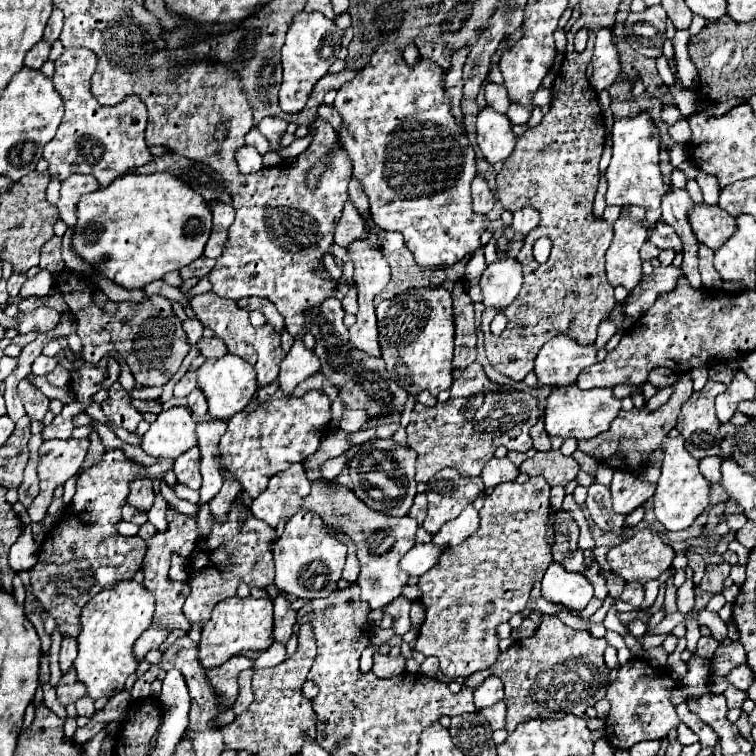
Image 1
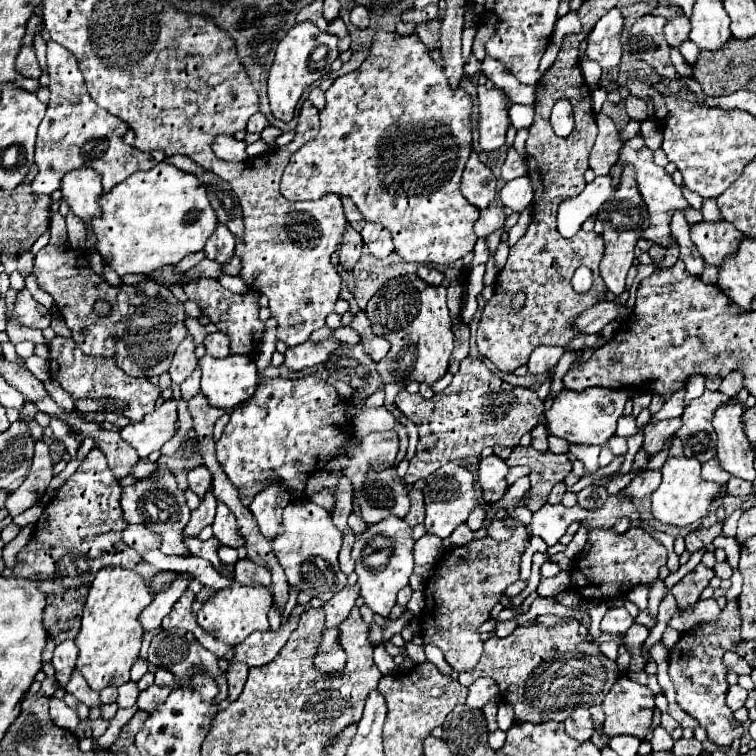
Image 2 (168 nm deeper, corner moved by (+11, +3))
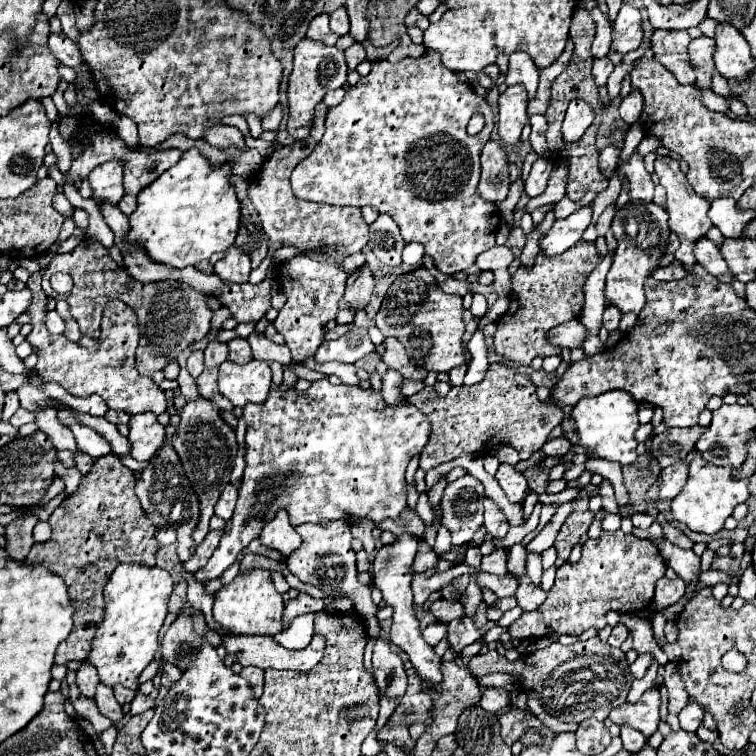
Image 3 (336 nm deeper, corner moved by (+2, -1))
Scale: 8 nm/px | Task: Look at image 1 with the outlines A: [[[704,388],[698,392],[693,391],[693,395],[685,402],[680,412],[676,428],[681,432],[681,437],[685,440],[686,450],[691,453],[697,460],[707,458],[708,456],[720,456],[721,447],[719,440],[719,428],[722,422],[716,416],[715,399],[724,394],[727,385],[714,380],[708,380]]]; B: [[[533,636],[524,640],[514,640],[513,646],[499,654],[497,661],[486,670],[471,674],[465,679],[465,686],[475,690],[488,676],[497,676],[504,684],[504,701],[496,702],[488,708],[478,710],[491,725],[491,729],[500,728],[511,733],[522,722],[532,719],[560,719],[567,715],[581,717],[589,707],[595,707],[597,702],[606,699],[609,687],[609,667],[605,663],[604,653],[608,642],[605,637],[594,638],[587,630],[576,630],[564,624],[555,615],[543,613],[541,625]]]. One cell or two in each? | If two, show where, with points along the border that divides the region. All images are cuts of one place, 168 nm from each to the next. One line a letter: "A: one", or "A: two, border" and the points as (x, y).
A: one
B: two, border (504, 700), (505, 714), (504, 728)

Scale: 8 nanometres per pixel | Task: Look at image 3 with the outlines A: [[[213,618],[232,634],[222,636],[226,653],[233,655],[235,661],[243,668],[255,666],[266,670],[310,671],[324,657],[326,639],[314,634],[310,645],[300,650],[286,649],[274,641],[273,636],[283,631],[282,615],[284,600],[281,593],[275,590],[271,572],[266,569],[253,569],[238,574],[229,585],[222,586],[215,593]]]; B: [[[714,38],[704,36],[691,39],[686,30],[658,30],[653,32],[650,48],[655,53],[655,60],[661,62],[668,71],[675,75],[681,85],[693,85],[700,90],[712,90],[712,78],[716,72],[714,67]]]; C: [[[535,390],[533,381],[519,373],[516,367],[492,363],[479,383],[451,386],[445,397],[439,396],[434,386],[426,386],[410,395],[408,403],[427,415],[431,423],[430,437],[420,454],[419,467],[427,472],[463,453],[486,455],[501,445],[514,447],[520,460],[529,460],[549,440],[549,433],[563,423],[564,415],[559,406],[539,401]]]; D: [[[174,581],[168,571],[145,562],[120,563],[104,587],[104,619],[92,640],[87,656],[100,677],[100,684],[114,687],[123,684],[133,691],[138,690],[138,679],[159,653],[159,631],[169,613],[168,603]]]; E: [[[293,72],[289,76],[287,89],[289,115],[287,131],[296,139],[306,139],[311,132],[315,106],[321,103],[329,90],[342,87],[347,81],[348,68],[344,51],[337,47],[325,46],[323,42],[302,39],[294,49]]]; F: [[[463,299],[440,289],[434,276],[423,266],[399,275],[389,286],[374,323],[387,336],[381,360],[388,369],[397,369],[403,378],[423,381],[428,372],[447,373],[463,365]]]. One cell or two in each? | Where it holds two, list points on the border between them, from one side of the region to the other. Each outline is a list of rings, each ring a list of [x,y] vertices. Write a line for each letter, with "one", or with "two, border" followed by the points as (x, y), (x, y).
A: two, border (232, 636), (241, 634), (269, 634), (272, 636)
B: two, border (692, 39), (688, 44), (687, 53), (695, 75), (694, 83)
C: one
D: one
E: one
F: two, border (387, 337), (392, 336), (396, 338), (404, 347), (407, 356), (427, 372)

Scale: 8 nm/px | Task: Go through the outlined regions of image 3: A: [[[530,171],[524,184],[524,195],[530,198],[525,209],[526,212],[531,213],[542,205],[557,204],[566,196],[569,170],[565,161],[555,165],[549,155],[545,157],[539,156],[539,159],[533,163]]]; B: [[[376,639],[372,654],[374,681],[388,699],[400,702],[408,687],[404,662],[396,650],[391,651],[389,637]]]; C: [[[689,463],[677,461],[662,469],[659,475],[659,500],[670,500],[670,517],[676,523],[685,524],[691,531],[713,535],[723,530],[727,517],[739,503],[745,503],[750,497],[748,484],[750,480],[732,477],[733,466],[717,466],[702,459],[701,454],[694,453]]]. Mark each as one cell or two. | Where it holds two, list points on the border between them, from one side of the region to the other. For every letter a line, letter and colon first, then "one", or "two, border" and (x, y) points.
A: two, border (555, 165), (550, 172), (544, 190), (537, 196), (530, 198)
B: one
C: two, border (690, 463), (685, 483), (681, 490), (670, 500)

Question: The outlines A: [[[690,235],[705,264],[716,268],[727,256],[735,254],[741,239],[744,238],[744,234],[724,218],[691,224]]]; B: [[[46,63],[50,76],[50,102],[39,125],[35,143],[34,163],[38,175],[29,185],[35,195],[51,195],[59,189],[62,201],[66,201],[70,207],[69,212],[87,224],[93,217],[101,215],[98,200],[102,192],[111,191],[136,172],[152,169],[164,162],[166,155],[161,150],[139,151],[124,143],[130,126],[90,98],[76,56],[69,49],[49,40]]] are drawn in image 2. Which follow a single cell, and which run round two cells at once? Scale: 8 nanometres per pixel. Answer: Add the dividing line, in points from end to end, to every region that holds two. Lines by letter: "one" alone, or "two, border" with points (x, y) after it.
A: one
B: two, border (59, 188), (60, 180), (69, 170), (84, 165), (94, 170), (100, 176), (103, 191)

